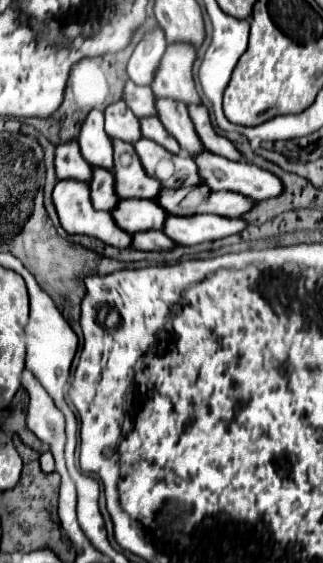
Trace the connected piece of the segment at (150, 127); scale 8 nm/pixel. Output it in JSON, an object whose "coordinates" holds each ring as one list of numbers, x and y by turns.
{"coordinates":[[141,118,141,134,143,134,143,138,149,138,149,140,161,144,171,154,179,154,181,152,179,142,163,128,159,118]]}

